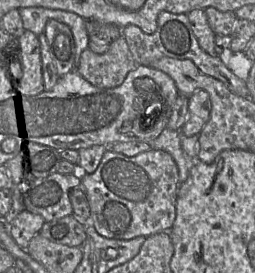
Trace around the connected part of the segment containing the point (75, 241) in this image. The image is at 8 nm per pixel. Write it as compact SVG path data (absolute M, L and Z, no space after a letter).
M74 215L46 221L39 233L53 242L71 247L81 247L87 238L85 223Z

